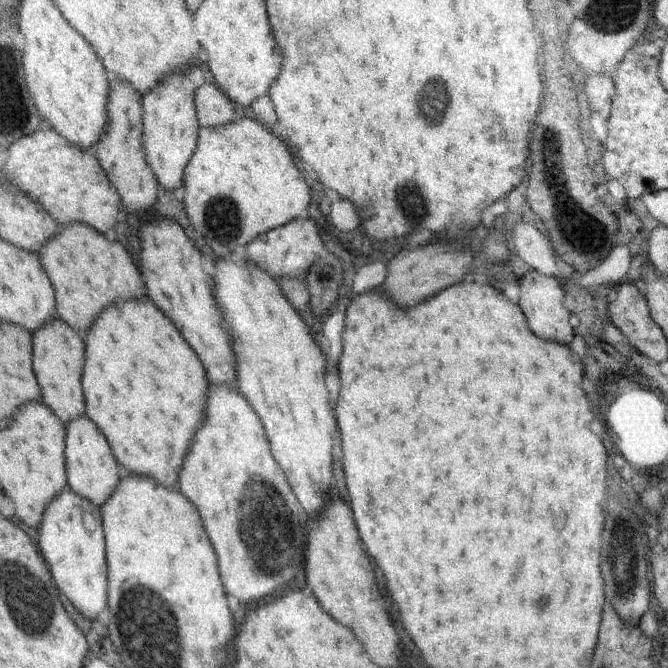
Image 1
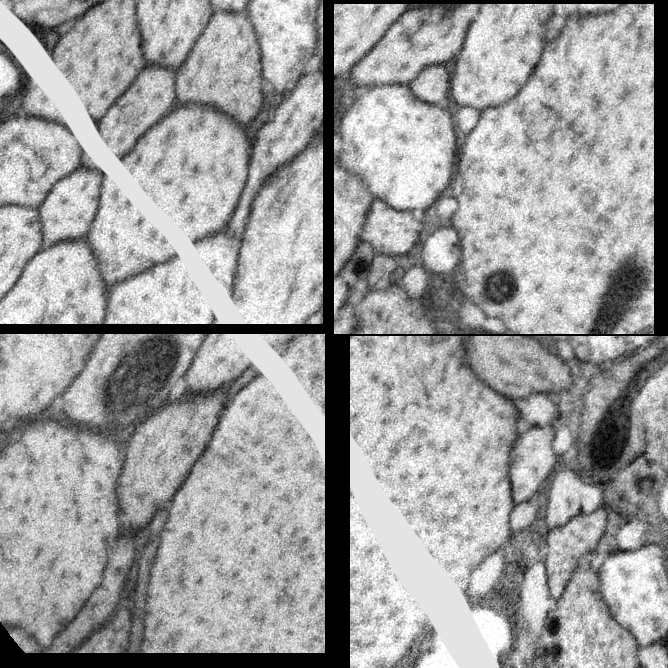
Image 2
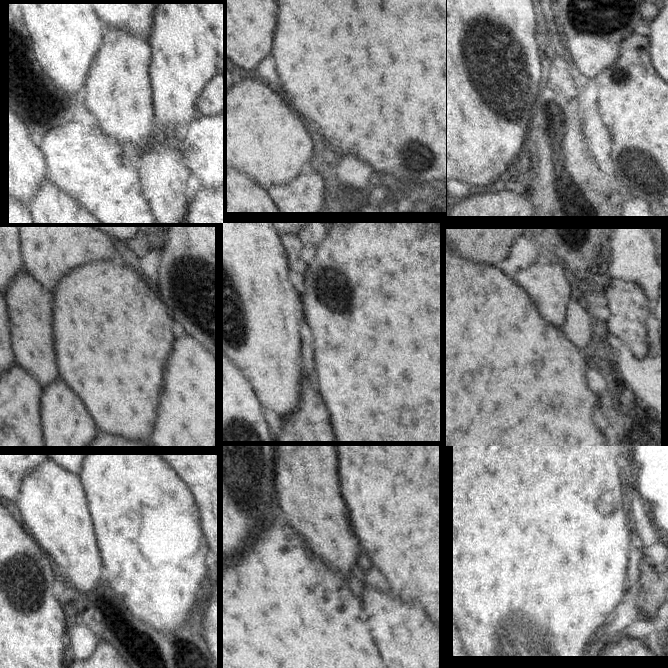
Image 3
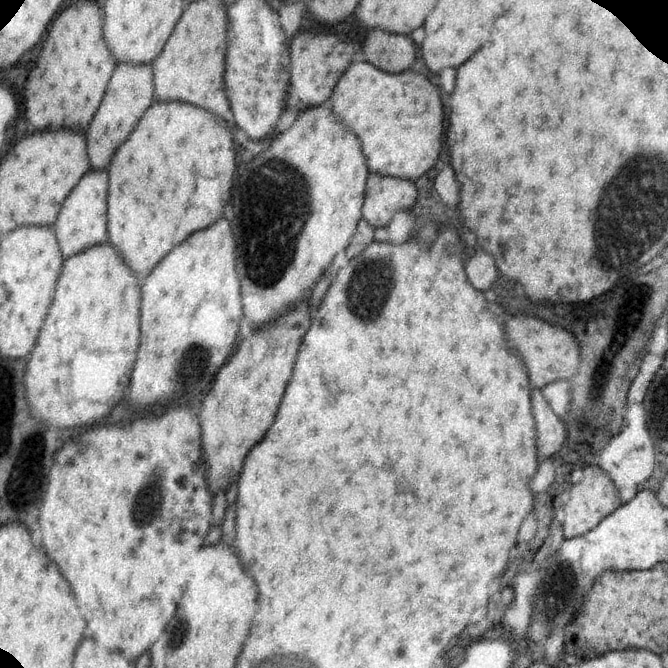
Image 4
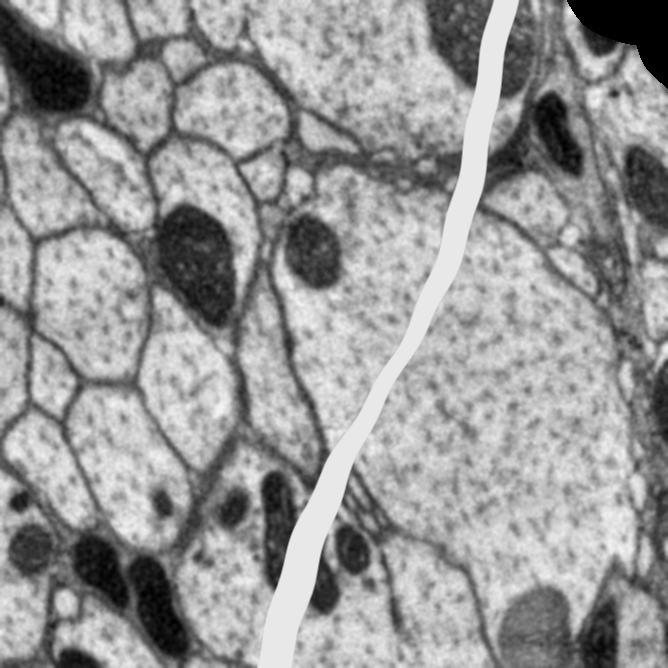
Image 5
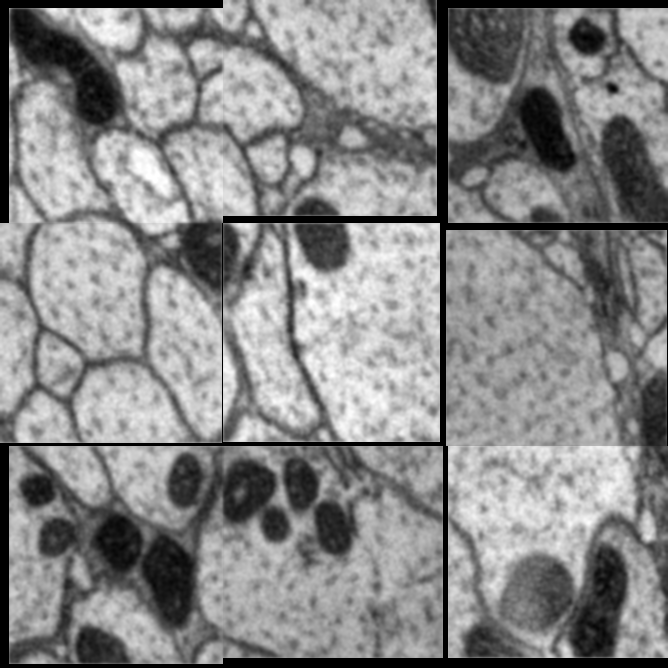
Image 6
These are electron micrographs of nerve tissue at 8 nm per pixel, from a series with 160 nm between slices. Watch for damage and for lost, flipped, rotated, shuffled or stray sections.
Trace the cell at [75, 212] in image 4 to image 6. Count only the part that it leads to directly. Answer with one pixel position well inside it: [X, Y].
[61, 368]

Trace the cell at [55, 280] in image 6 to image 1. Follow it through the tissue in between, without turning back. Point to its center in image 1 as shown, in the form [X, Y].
[144, 385]

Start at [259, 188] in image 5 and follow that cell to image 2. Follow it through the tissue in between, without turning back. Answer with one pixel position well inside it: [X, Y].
[389, 232]

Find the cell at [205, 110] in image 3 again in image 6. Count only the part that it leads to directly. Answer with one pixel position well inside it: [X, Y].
[208, 54]

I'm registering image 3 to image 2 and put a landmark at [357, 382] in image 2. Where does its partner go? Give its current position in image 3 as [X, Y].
[367, 364]

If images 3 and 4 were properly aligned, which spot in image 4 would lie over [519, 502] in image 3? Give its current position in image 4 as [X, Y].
[358, 587]

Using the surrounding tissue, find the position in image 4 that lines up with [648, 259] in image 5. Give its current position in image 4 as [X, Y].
[617, 461]

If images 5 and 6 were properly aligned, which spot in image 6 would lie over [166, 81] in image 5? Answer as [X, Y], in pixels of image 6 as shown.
[186, 92]

